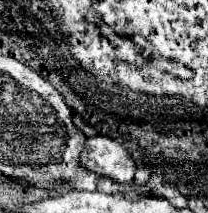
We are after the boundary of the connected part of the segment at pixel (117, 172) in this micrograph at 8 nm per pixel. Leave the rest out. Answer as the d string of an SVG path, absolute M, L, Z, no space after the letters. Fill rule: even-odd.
M109 136L87 138L79 162L83 168L107 176L119 184L133 182L135 174L133 160L129 158L127 150Z

